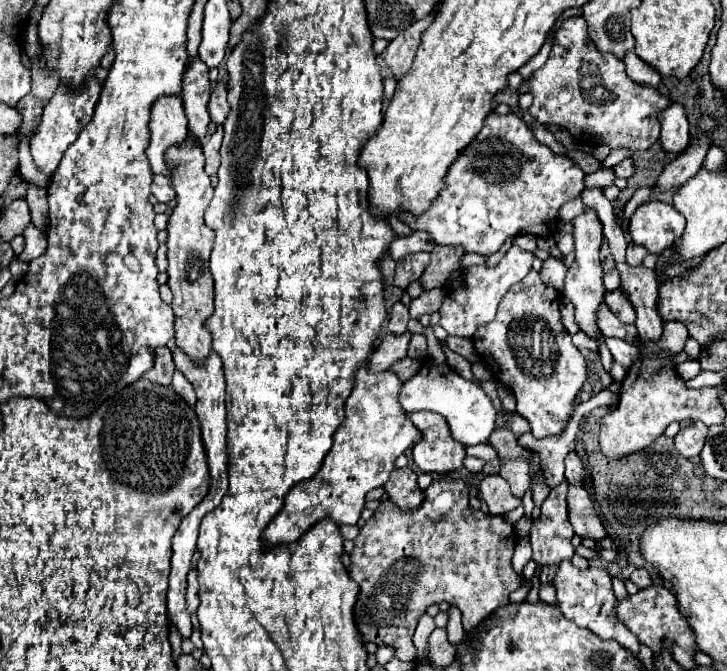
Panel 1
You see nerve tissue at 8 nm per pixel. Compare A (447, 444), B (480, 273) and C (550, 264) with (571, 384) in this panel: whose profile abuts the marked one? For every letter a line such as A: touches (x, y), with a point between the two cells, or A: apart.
A: apart
B: touches (508, 291)
C: touches (547, 283)

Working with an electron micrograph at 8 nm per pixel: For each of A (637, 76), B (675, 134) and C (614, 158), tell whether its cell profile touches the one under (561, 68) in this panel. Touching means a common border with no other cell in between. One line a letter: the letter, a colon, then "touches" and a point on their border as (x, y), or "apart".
A: touches (632, 79)
B: touches (659, 121)
C: touches (623, 148)

